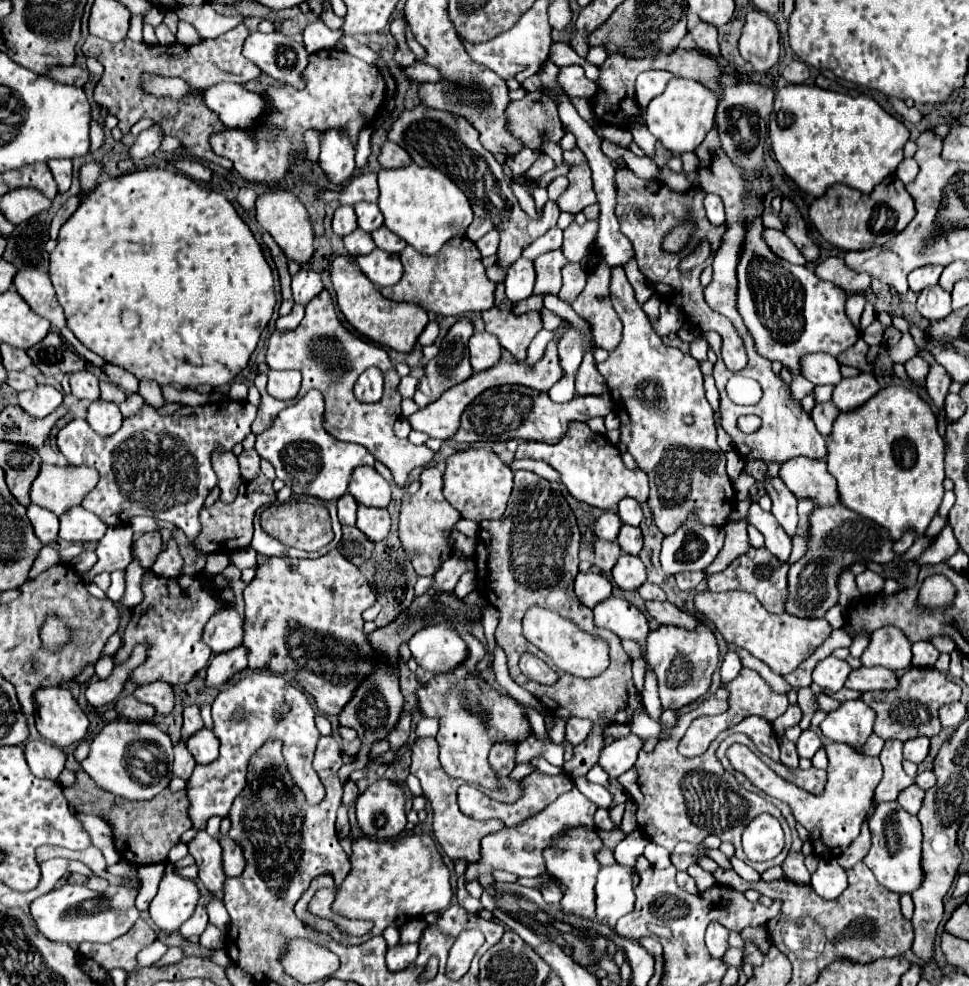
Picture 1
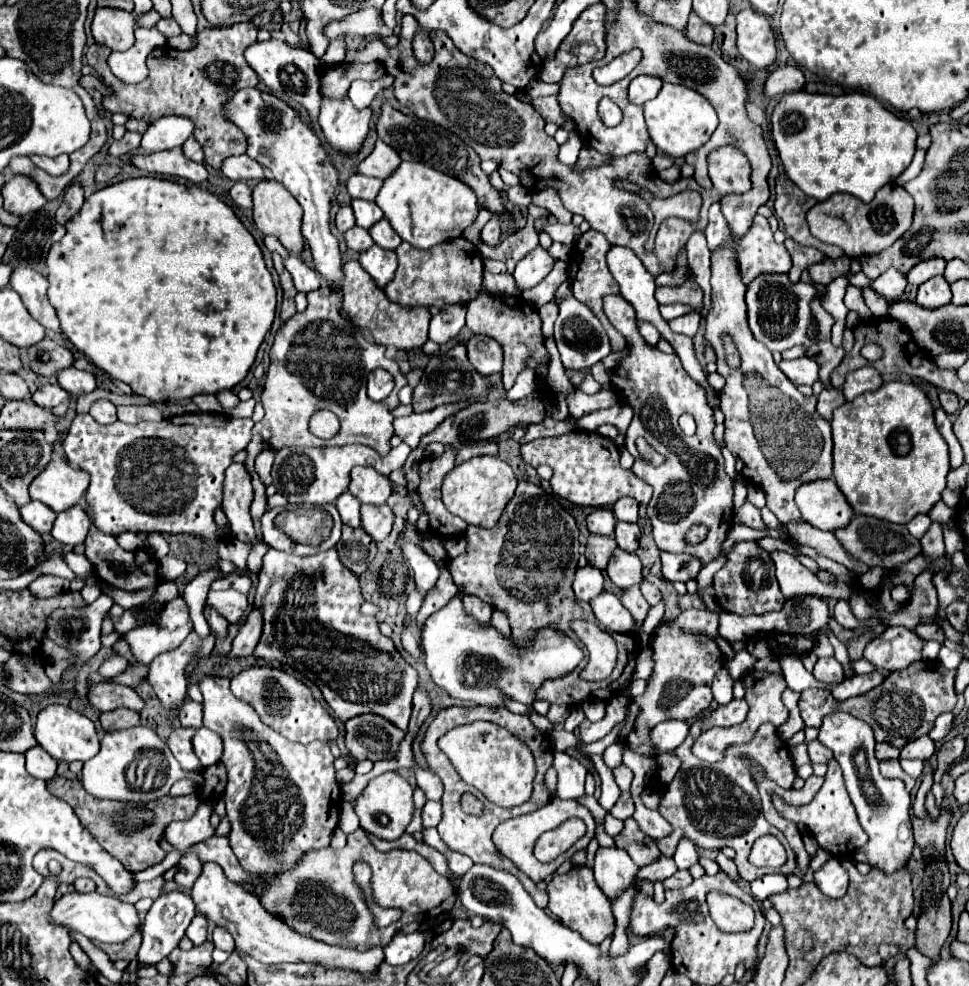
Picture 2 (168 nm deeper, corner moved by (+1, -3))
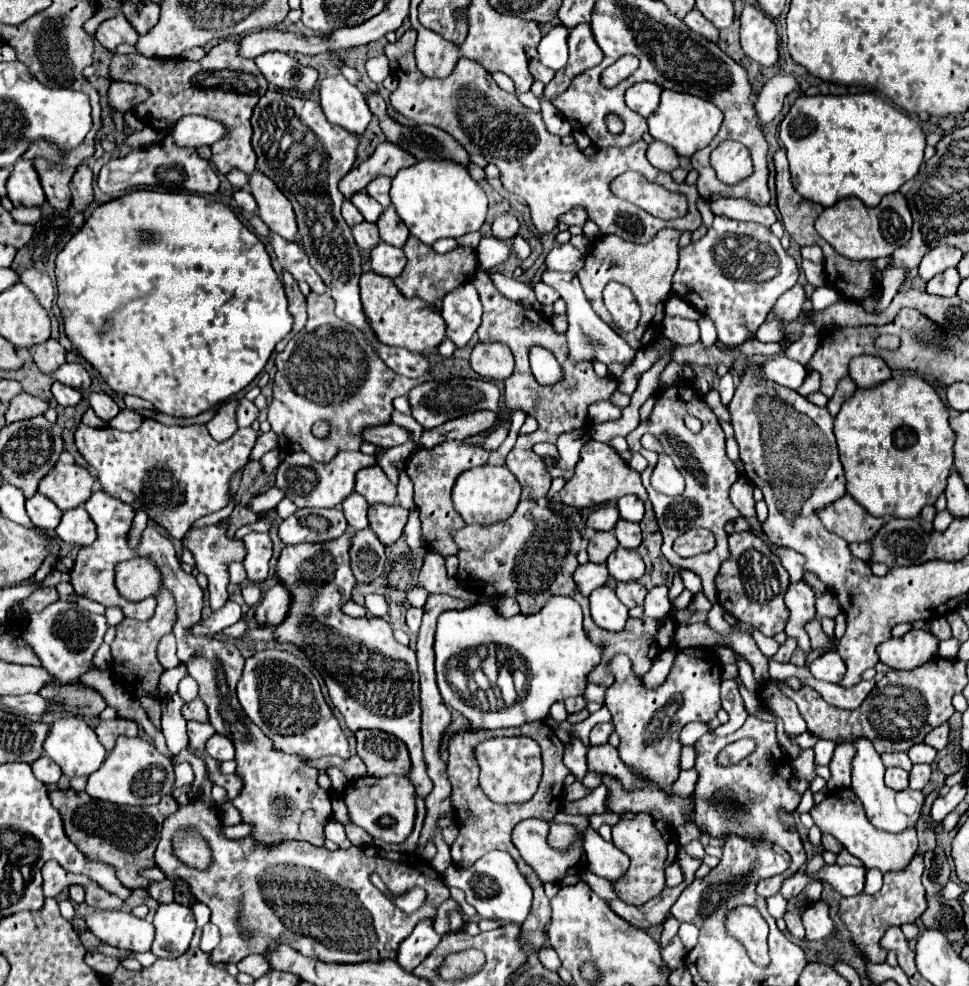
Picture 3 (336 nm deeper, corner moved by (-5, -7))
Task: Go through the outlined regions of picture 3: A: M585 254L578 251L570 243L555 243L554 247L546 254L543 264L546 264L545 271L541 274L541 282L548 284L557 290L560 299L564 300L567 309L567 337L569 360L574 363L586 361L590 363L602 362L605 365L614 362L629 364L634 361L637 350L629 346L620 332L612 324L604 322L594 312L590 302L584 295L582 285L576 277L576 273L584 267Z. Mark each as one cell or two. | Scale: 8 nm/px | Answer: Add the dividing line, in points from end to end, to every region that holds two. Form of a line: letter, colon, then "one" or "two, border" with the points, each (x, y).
A: two, border (545, 270), (560, 271), (575, 273)

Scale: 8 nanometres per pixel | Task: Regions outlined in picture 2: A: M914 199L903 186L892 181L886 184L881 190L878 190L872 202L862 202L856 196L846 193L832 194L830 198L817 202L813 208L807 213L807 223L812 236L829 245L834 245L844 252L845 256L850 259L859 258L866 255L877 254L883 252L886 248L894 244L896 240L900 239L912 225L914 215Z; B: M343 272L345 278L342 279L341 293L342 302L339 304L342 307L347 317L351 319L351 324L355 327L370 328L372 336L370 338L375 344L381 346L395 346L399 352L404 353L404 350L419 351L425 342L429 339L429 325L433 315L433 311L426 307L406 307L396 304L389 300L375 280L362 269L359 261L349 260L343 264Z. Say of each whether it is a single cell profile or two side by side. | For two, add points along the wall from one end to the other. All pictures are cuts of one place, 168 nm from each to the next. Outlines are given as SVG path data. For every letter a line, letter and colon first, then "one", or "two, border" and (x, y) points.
A: one
B: one

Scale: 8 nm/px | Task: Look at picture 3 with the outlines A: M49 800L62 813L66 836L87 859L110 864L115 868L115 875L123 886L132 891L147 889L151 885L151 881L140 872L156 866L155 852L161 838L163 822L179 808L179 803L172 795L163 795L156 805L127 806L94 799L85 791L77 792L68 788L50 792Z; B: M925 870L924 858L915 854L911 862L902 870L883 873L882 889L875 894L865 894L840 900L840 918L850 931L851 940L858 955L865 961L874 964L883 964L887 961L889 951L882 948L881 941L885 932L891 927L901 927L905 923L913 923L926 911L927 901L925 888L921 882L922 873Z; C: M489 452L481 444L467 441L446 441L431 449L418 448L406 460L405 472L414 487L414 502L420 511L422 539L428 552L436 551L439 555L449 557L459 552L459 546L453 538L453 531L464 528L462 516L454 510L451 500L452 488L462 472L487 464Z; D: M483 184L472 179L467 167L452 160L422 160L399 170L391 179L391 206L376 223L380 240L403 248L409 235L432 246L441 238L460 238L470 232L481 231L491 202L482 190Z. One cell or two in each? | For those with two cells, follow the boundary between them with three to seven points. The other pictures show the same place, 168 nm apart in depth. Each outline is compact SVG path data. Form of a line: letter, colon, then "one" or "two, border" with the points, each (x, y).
A: one
B: one
C: one
D: two, border (391, 204), (399, 219), (409, 234)

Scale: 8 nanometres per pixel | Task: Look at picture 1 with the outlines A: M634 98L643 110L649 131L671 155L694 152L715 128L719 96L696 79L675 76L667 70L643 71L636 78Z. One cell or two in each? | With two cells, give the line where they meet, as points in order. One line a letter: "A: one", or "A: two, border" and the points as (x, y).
A: two, border (675, 76), (659, 93), (642, 109)

